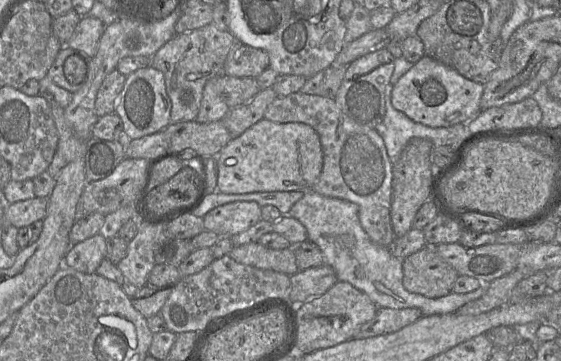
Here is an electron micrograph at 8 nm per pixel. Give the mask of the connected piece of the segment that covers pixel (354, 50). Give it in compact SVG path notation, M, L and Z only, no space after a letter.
M371 29L351 43L344 44L334 65L346 67L368 53L386 48L390 41L391 38L385 29Z

